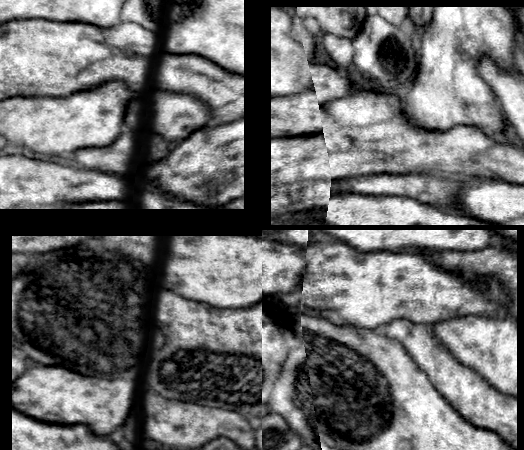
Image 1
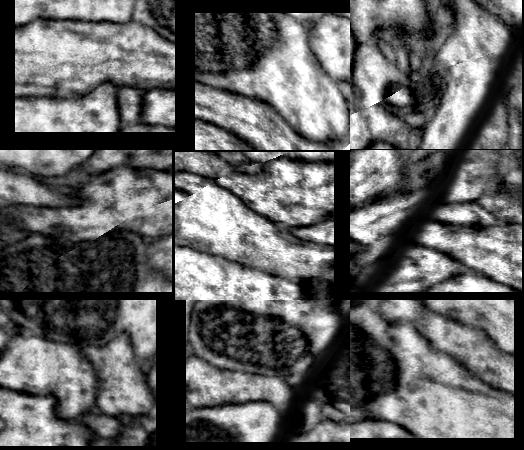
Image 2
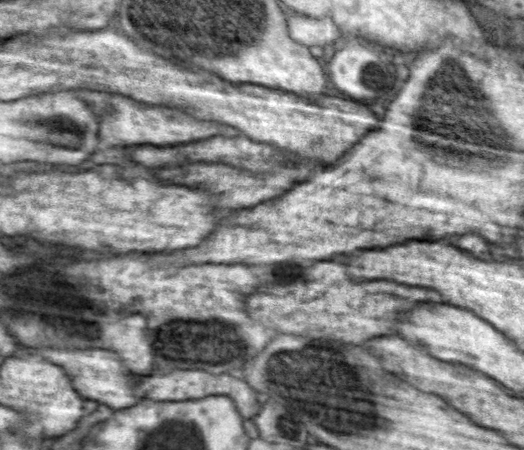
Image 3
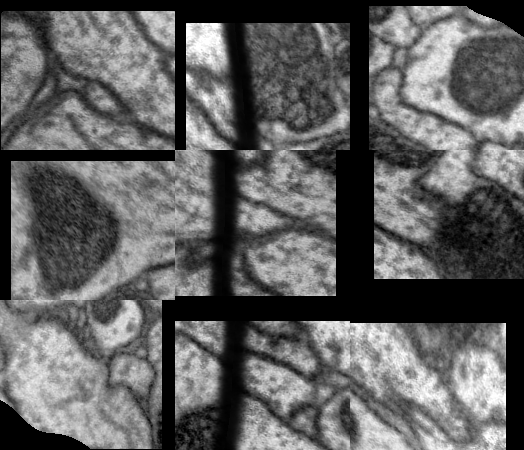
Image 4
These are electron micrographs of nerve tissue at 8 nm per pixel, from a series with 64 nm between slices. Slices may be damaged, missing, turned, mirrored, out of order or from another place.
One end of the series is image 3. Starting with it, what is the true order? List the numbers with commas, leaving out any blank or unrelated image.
3, 4, 2, 1

